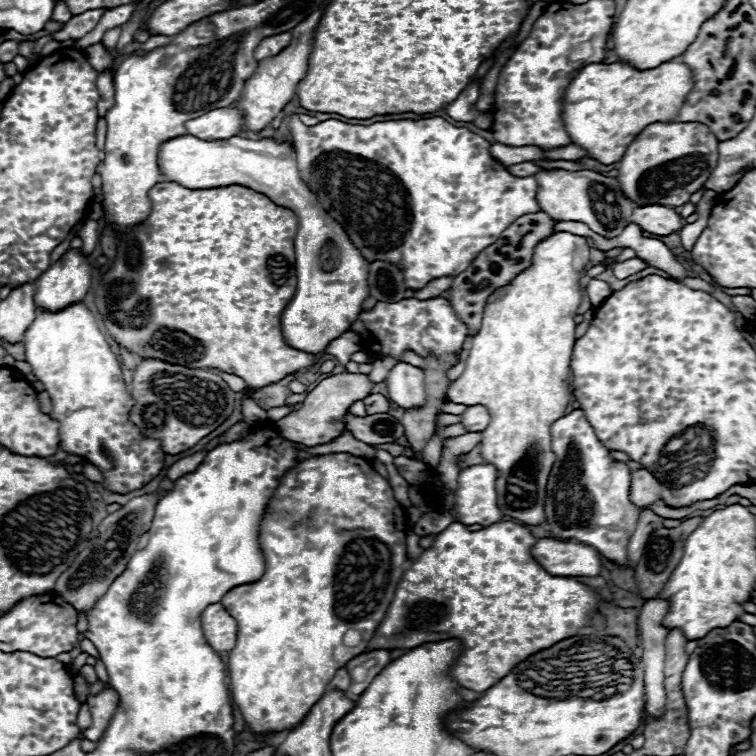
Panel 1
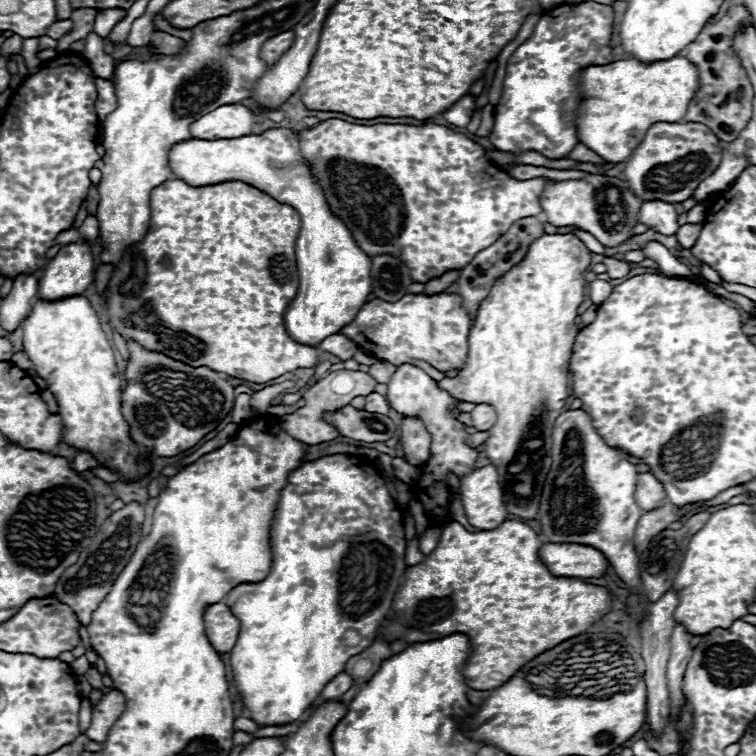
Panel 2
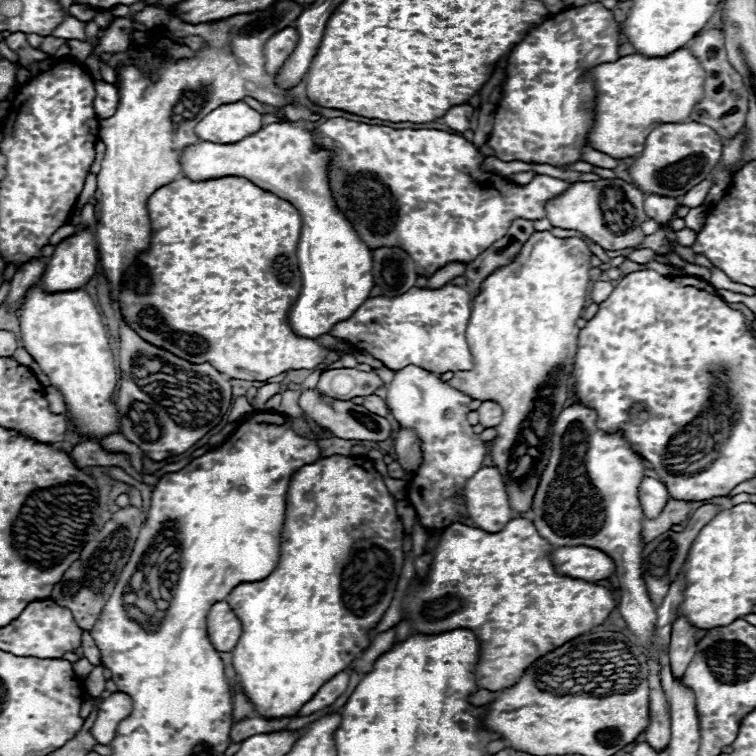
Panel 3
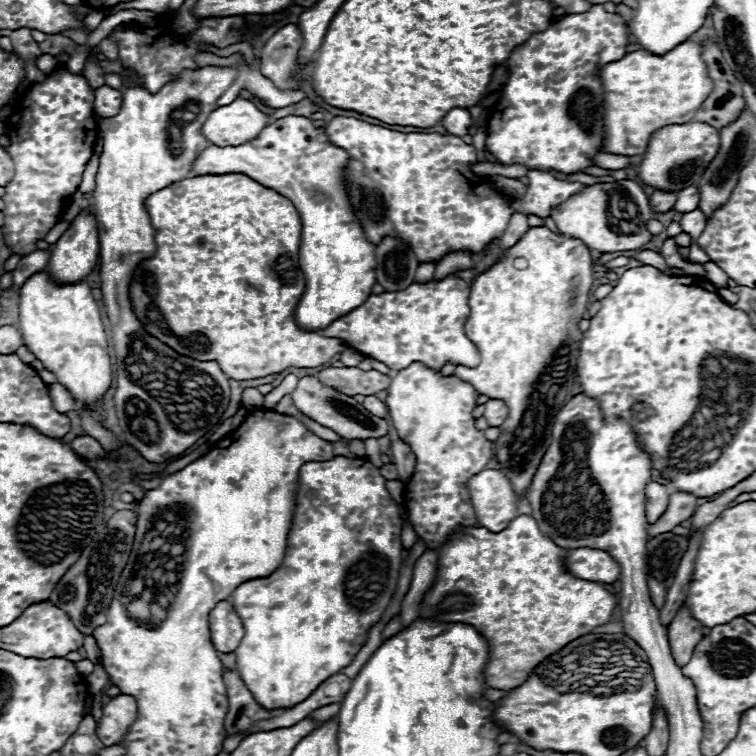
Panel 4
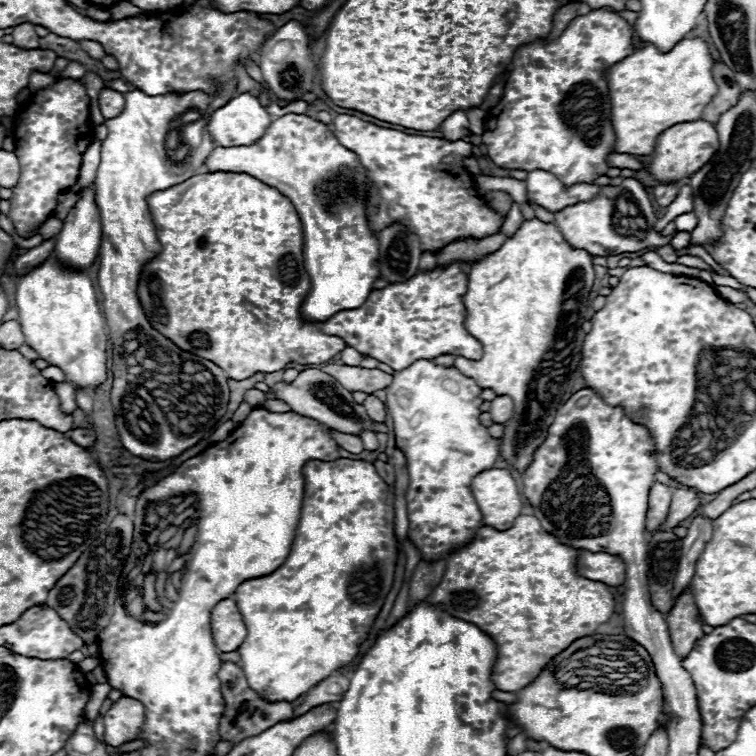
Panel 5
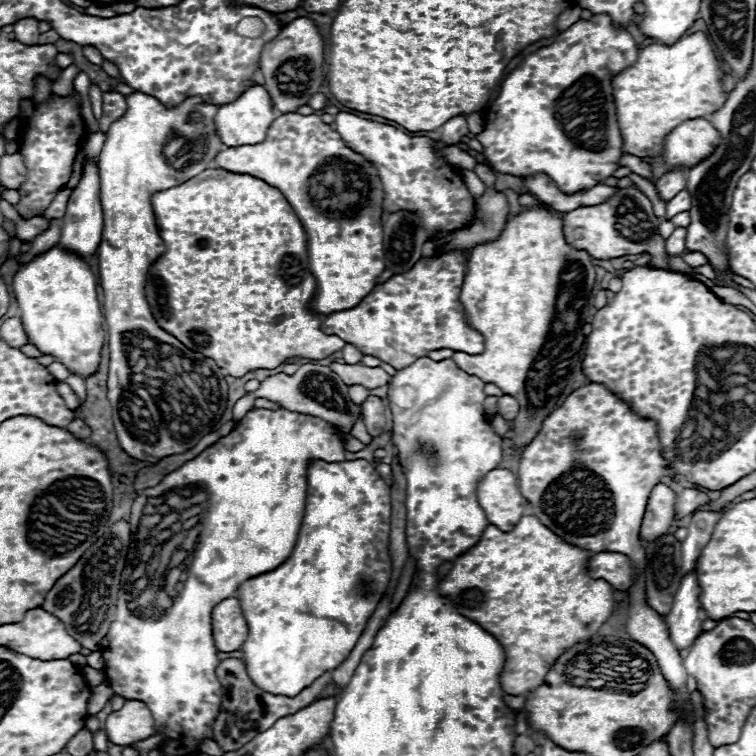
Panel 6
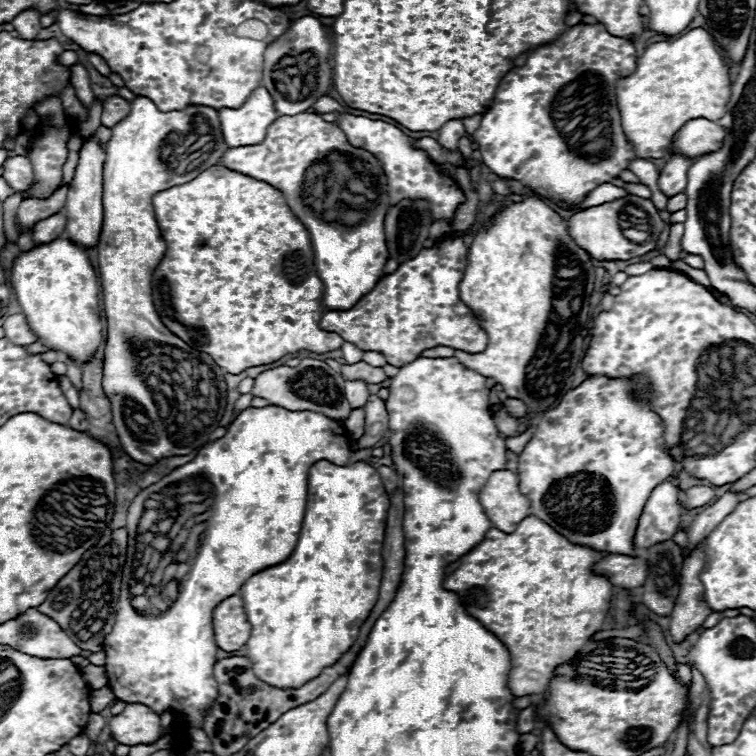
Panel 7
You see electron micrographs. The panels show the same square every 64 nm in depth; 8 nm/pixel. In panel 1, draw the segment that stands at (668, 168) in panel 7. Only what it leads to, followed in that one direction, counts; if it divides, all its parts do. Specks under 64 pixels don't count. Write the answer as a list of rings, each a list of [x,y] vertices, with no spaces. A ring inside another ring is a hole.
[[[650,204],[644,208],[636,208],[632,212],[632,222],[638,224],[642,230],[660,234],[660,236],[668,236],[682,228],[680,214],[676,214],[672,208],[662,206],[662,204]]]

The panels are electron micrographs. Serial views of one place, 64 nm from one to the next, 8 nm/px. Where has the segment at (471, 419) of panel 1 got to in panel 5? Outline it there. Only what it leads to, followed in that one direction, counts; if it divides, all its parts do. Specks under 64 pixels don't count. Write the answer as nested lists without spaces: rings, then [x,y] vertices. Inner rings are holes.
[[[496,396],[492,400],[492,406],[490,406],[490,416],[492,416],[492,422],[506,422],[512,418],[512,412],[514,412],[514,404],[508,396]]]

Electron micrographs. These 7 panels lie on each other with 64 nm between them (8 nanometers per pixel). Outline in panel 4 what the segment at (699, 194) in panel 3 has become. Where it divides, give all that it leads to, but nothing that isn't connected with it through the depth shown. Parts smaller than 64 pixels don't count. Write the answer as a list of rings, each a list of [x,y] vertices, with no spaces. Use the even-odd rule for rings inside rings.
[[[688,186],[684,190],[678,192],[678,200],[674,204],[672,210],[684,210],[684,212],[692,212],[698,208],[698,188],[696,186]]]

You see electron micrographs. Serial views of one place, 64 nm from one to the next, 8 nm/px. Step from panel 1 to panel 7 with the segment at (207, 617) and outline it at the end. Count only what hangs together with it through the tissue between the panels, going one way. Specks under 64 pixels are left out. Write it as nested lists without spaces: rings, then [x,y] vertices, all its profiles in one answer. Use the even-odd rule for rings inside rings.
[[[234,594],[214,608],[214,636],[218,648],[226,652],[240,650],[248,642],[250,630],[242,596]]]

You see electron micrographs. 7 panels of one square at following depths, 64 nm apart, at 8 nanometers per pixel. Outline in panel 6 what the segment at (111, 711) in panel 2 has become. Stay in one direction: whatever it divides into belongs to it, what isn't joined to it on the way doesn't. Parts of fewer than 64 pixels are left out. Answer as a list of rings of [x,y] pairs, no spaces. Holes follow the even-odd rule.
[[[126,700],[122,710],[112,712],[106,718],[104,730],[108,734],[108,740],[112,740],[114,744],[132,746],[154,734],[152,712],[148,712],[144,702]]]

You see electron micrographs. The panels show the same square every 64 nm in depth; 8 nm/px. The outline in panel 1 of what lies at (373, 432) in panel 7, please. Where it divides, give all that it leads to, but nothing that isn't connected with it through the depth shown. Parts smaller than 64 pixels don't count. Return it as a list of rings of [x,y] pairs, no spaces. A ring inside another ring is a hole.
[[[382,394],[366,396],[364,404],[366,404],[366,414],[376,414],[376,412],[388,412],[390,410],[390,400]]]

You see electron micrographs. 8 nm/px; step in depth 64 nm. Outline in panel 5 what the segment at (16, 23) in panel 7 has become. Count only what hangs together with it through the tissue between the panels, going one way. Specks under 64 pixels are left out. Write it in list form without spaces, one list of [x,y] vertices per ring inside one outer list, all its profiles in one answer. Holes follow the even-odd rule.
[[[30,22],[16,26],[12,36],[14,36],[14,44],[20,48],[40,48],[38,34],[34,32],[34,24],[30,24]]]

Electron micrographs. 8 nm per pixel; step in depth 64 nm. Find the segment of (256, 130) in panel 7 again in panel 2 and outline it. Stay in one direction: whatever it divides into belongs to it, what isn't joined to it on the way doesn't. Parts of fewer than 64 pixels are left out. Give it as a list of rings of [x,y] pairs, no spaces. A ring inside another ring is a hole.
[[[224,104],[192,122],[190,132],[192,136],[200,136],[200,140],[232,140],[232,136],[248,136],[256,124],[256,114],[250,108]]]

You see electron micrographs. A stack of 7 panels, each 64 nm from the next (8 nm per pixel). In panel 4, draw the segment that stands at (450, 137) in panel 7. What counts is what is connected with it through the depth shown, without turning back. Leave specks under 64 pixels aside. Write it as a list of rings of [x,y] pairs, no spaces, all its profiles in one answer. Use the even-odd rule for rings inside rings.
[[[454,108],[450,110],[444,120],[442,120],[442,126],[446,128],[446,132],[450,136],[464,136],[468,134],[468,128],[470,128],[472,120],[470,120],[470,112],[466,108]]]

